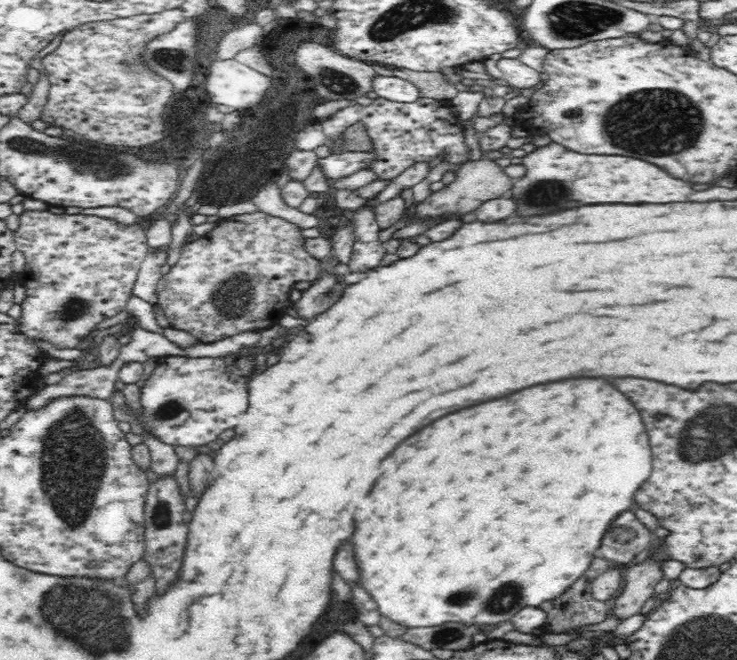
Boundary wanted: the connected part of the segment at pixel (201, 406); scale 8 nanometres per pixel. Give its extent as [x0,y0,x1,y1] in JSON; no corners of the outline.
[140,325,284,446]

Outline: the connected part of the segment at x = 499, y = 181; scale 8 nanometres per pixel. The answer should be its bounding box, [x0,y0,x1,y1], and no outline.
[419,158,513,219]

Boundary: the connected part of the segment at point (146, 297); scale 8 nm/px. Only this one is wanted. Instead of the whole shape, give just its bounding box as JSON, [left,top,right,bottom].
[132,251,165,304]

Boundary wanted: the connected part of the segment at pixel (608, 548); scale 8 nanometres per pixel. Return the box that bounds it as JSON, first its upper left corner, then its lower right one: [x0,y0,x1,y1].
[596,509,654,564]

